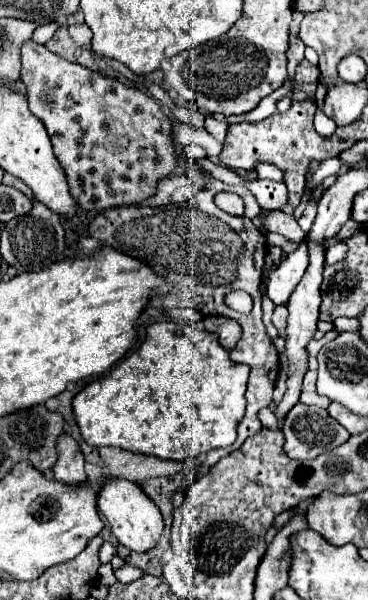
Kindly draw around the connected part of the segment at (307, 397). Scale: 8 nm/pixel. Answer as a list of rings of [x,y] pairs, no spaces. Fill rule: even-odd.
[[[308,370],[304,376],[304,384],[302,384],[302,396],[300,396],[302,404],[312,404],[312,406],[320,406],[320,408],[328,408],[330,400],[320,396],[316,392],[316,370]]]

